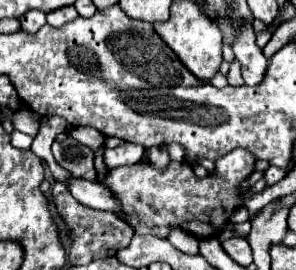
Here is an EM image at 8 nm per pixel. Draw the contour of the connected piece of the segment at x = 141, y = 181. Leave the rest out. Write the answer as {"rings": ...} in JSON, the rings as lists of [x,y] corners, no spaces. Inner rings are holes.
{"rings":[[[236,149],[220,157],[216,161],[216,175],[208,175],[206,179],[196,179],[188,163],[172,161],[164,171],[156,171],[148,163],[118,167],[108,171],[108,177],[100,179],[100,183],[112,189],[120,199],[136,233],[166,237],[170,225],[175,225],[198,239],[206,239],[212,238],[212,233],[219,236],[232,211],[242,203],[242,195],[236,189],[254,171],[254,163],[256,159],[248,151]]]}

